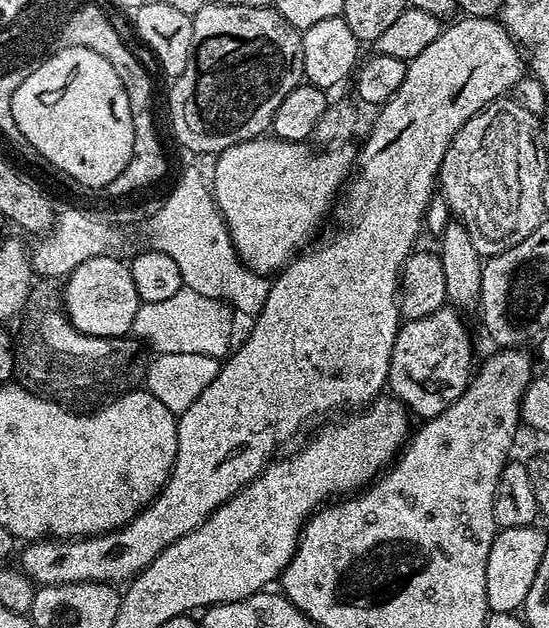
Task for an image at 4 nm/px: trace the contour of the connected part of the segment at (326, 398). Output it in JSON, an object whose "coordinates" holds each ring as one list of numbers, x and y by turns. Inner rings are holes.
{"coordinates":[[463,16,461,20,455,25,447,24,441,35,430,46,424,47,424,51,420,51,420,55,416,55,408,62,404,83,400,83,400,91,396,91,396,95,392,95,392,99,388,99,388,103,377,110,378,118,375,119,374,126,371,127,370,134,367,135,362,149,360,145,360,152,356,157,356,172,349,178,344,189,346,206,342,209,342,217,346,220,346,226,335,235,334,241,326,241,323,245,316,246,315,249,307,248,305,251,299,252,294,260,270,281,270,290,261,302,262,310,259,311,258,318,255,319,254,326,251,327,250,334,246,337,246,342,240,347,238,345,221,362,218,377,212,379,208,387,200,392,200,397,187,410,177,414,176,459,170,472,170,478,166,481,163,489,158,492,157,497,137,513,128,524,123,525,121,529,113,533,99,533,93,537,79,537,77,539,43,539,29,542,23,548,26,550,22,553,20,568,23,573,30,577,35,586,95,581,118,587,129,582,146,569,148,563,157,559,169,545,176,543,193,529,198,529,225,501,231,501,245,485,254,482,277,454,274,452,281,447,282,441,296,436,314,416,322,417,325,413,336,412,337,409,354,411,359,407,365,407,387,388,390,379,390,352,400,328,400,282,403,280,403,265,415,252,418,236,424,233,426,209,436,194,436,182,444,159,444,151,448,151,456,131,460,131,460,127,464,127,464,123,468,119,476,116,486,105,505,98,528,69,523,50,518,42,511,37,508,30,503,27,501,20,492,17,468,16]]}

